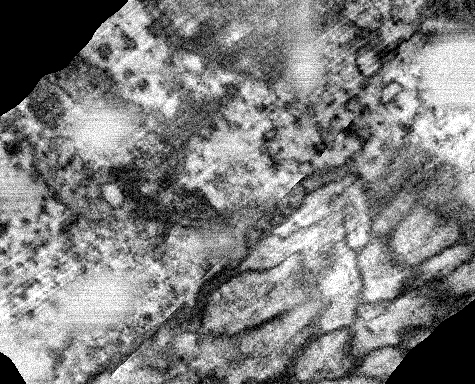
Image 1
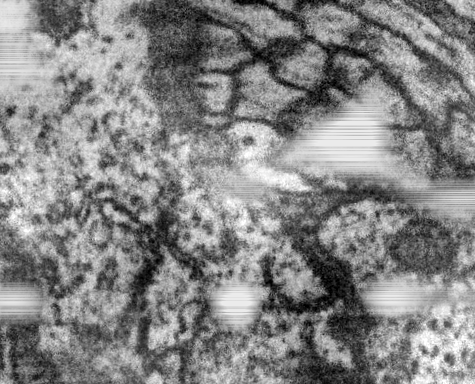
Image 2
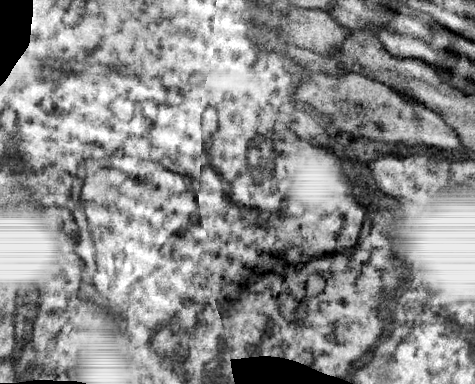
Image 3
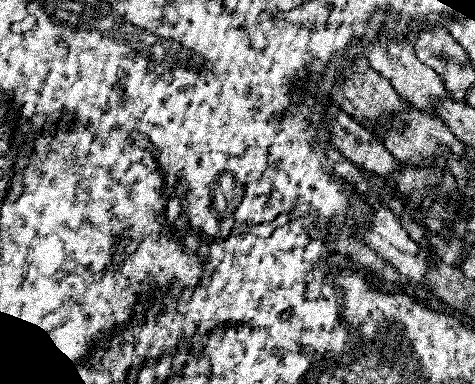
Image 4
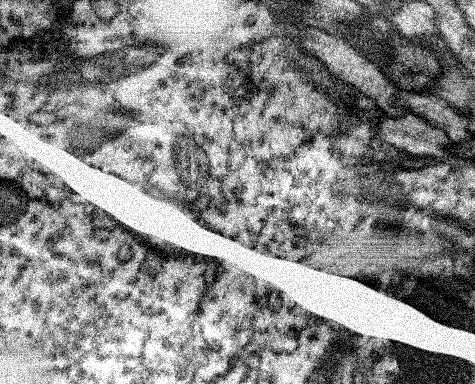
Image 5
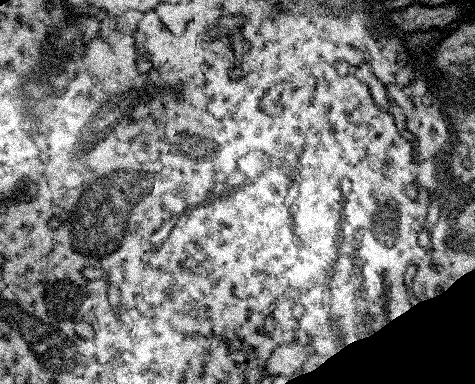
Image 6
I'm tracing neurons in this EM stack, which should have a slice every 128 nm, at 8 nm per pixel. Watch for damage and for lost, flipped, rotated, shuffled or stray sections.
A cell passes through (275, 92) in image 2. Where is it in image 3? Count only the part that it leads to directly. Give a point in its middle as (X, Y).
(364, 54)

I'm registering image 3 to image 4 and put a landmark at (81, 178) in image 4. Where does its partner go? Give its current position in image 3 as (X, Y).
(128, 225)

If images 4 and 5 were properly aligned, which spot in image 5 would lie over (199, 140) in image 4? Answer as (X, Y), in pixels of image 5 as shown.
(145, 133)

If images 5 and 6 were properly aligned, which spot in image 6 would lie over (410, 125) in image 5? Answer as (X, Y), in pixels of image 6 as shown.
(389, 15)

